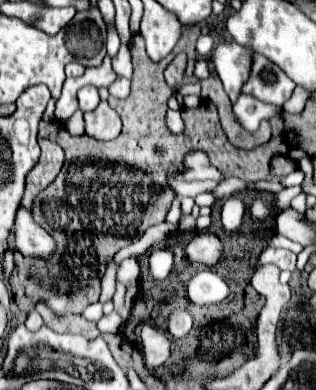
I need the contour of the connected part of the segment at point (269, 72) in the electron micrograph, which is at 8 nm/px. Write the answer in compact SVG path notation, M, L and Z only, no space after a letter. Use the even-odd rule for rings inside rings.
M253 53L251 63L251 75L247 83L243 85L241 93L257 97L263 103L271 103L281 107L293 93L295 83L281 71L275 63L271 63L267 57Z

